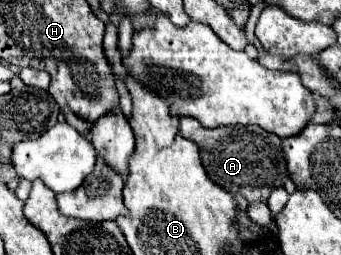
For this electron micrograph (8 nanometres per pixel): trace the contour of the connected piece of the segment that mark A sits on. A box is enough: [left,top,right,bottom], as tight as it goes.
[180,117,288,201]

